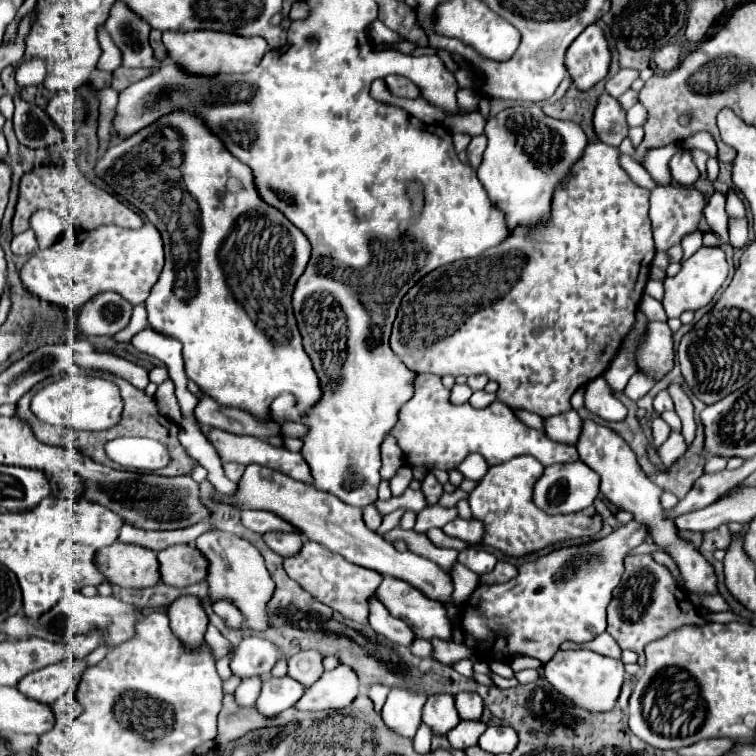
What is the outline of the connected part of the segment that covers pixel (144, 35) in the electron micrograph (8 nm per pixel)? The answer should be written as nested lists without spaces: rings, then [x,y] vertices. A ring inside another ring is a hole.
[[[116,1],[110,9],[110,15],[104,23],[104,29],[112,37],[114,45],[122,51],[124,67],[148,67],[158,69],[160,61],[154,59],[152,47],[148,45],[150,27],[140,19],[140,15],[132,13],[126,3]]]

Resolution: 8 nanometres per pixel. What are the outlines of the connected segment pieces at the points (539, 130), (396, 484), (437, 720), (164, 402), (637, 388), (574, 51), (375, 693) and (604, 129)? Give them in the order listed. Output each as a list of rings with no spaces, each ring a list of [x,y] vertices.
[[[516,105],[500,111],[496,117],[490,117],[484,127],[484,135],[488,137],[488,147],[484,151],[482,165],[478,167],[478,179],[494,207],[504,211],[508,231],[512,233],[516,227],[526,227],[532,231],[548,223],[554,189],[566,179],[566,175],[570,175],[574,163],[580,159],[580,155],[584,155],[588,145],[584,131],[572,121],[558,121],[544,115],[538,105]]]
[[[410,467],[398,469],[398,473],[390,479],[392,495],[402,495],[402,493],[406,491],[406,487],[410,485],[410,481],[412,481],[412,469],[410,469]]]
[[[432,695],[428,697],[424,711],[422,711],[422,721],[432,729],[432,735],[442,737],[452,727],[460,723],[456,707],[454,707],[454,697],[452,695]]]
[[[169,379],[158,386],[154,399],[156,399],[160,415],[164,415],[164,417],[168,417],[175,422],[181,421],[180,406],[175,394],[171,392]]]
[[[636,373],[636,375],[628,381],[628,385],[626,385],[626,389],[624,389],[624,395],[626,395],[628,399],[632,399],[632,401],[638,401],[638,399],[642,399],[652,387],[654,387],[654,379],[650,379],[650,377],[642,375],[642,373]]]
[[[590,25],[574,39],[564,57],[566,71],[576,89],[586,91],[606,77],[610,65],[610,49],[598,25]]]
[[[372,685],[372,687],[368,689],[368,697],[372,699],[372,703],[374,703],[374,711],[376,711],[376,713],[380,713],[382,705],[386,703],[388,693],[390,693],[390,689],[384,687],[384,685]]]
[[[606,93],[598,97],[592,123],[598,139],[612,147],[618,147],[622,139],[628,135],[628,123],[626,123],[624,111],[620,109],[618,101]]]

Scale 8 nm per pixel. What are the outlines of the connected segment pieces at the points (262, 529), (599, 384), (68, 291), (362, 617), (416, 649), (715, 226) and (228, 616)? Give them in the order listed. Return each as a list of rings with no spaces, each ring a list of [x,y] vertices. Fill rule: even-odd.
[[[244,509],[242,511],[242,523],[250,531],[256,531],[260,535],[268,531],[298,531],[294,525],[288,525],[288,521],[280,519],[274,513],[268,511],[256,511],[256,509]]]
[[[602,377],[594,379],[592,383],[586,385],[586,395],[584,395],[584,407],[608,421],[620,421],[626,417],[626,407],[612,395],[610,387]]]
[[[146,223],[142,229],[104,225],[94,231],[72,229],[50,249],[36,251],[22,269],[22,281],[40,299],[64,305],[70,311],[78,311],[88,299],[104,291],[126,295],[134,307],[136,303],[144,303],[162,267],[162,237],[152,223]]]
[[[304,541],[304,547],[296,557],[284,559],[284,569],[290,575],[290,579],[298,581],[298,585],[310,595],[314,595],[320,603],[332,607],[334,611],[340,611],[346,619],[368,625],[368,601],[384,579],[380,573],[352,565],[342,555],[336,555],[314,541]]]
[[[414,639],[410,651],[412,651],[412,655],[416,655],[416,657],[434,659],[434,657],[432,657],[432,645],[430,645],[430,641],[426,641],[426,639]]]
[[[716,191],[704,209],[704,217],[708,221],[708,227],[726,243],[726,239],[728,239],[728,215],[724,211],[724,203],[726,203],[726,197],[720,191]]]
[[[218,601],[218,603],[212,605],[212,609],[214,609],[214,613],[218,617],[224,619],[224,623],[228,623],[228,627],[232,627],[232,629],[240,629],[242,627],[242,621],[244,621],[242,613],[236,611],[236,607],[230,605],[228,601]]]

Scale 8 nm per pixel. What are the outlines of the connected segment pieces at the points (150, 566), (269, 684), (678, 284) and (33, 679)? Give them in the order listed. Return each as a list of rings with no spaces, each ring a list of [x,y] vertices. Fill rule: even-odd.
[[[116,541],[96,551],[94,563],[110,585],[144,589],[160,581],[156,553],[138,545],[126,545]]]
[[[270,677],[262,683],[260,695],[256,699],[256,711],[264,717],[276,717],[278,713],[290,709],[304,693],[304,685],[290,677]]]
[[[700,247],[690,259],[682,261],[682,269],[678,271],[676,277],[664,279],[666,295],[662,299],[662,305],[664,305],[668,319],[680,317],[680,313],[686,311],[686,309],[696,311],[704,305],[708,305],[712,301],[714,293],[722,287],[726,275],[728,275],[728,263],[726,263],[724,251],[718,249],[718,247]]]
[[[66,659],[64,663],[54,663],[48,667],[42,667],[38,671],[32,671],[28,677],[24,677],[16,689],[30,699],[36,699],[40,703],[52,705],[58,697],[74,691],[78,687],[80,675],[86,669],[84,661],[72,661]]]

